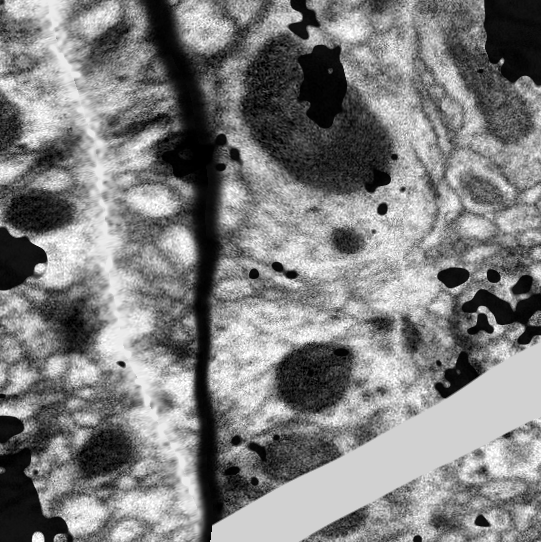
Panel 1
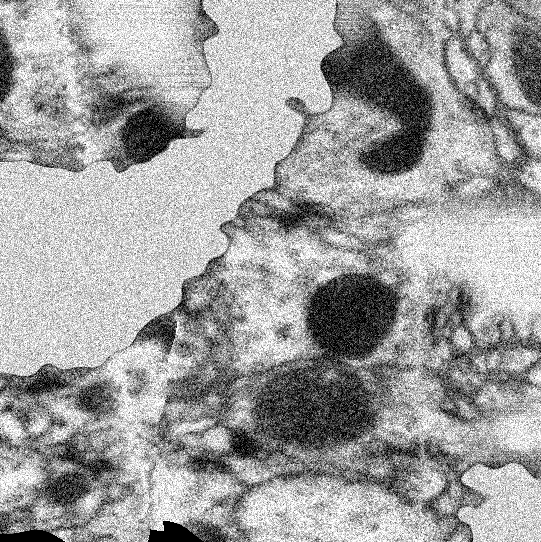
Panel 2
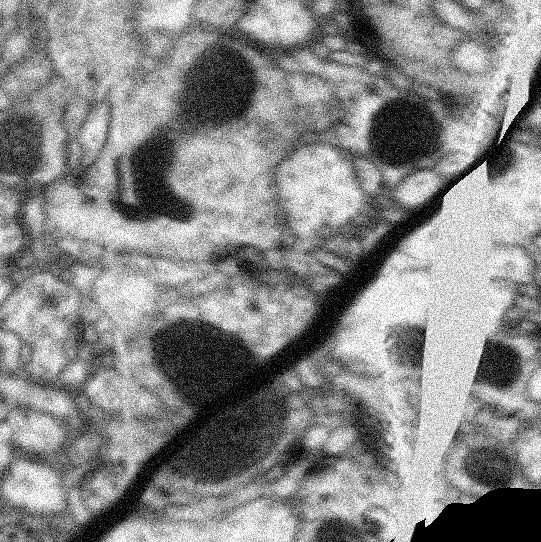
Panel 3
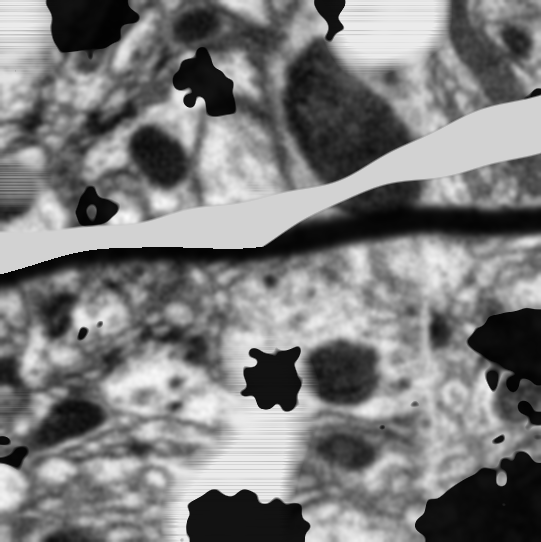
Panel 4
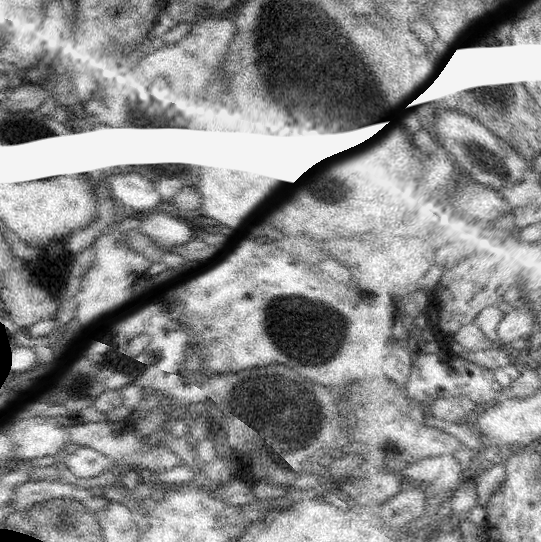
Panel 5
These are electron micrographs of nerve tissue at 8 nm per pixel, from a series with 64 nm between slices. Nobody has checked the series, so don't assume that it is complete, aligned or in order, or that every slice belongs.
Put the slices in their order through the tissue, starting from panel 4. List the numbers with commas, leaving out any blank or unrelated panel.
4, 1, 5, 2, 3

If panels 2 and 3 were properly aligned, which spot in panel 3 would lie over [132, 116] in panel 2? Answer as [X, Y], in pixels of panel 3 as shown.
[434, 115]

